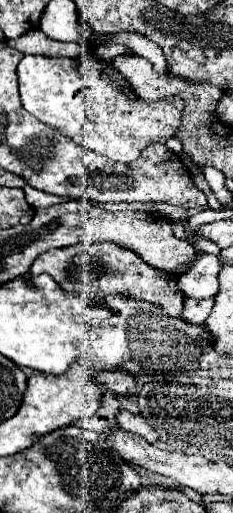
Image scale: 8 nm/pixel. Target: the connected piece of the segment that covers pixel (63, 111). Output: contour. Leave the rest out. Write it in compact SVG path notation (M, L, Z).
M90 47L90 51L84 51L84 55L82 55L80 59L50 59L50 57L38 57L38 55L24 55L24 59L22 59L20 65L18 65L18 81L20 81L20 97L22 97L22 105L24 105L26 111L32 113L38 121L50 125L52 129L56 129L58 133L62 133L62 135L68 137L70 141L74 141L74 143L78 143L78 145L82 145L82 147L86 147L86 149L92 149L94 153L104 155L104 157L108 157L108 159L112 159L112 161L130 163L130 161L134 161L134 159L140 155L140 151L142 151L144 147L148 147L150 143L166 143L166 141L174 135L176 127L180 125L182 99L174 99L174 97L170 97L170 99L164 99L164 101L158 101L158 103L146 103L146 101L142 101L142 99L138 99L138 97L136 97L136 99L126 99L126 95L124 95L120 89L116 89L114 85L106 83L106 79L100 75L100 69L102 69L102 63L92 55L92 47Z

